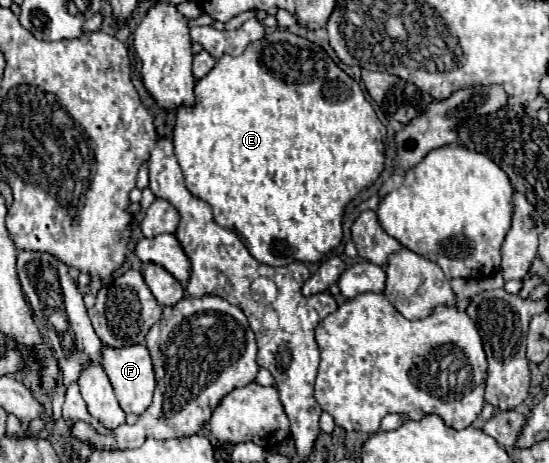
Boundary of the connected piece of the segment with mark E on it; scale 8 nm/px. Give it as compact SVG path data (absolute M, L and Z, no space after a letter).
M278 29L278 31L268 33L264 39L250 43L246 47L246 51L238 57L222 55L218 59L218 63L210 69L210 73L196 81L194 93L196 93L194 107L182 105L178 109L176 125L174 125L174 153L176 153L176 159L182 167L188 191L212 207L214 221L218 225L238 233L240 241L248 247L250 255L256 261L270 265L270 267L290 265L292 261L316 263L330 249L338 247L342 241L342 213L344 213L346 203L350 199L354 199L358 191L368 187L380 175L380 171L384 167L382 139L386 135L386 127L378 121L378 117L376 117L372 105L366 101L360 85L352 77L348 77L326 55L326 51L320 45L316 45L304 37L298 37L286 29Z

